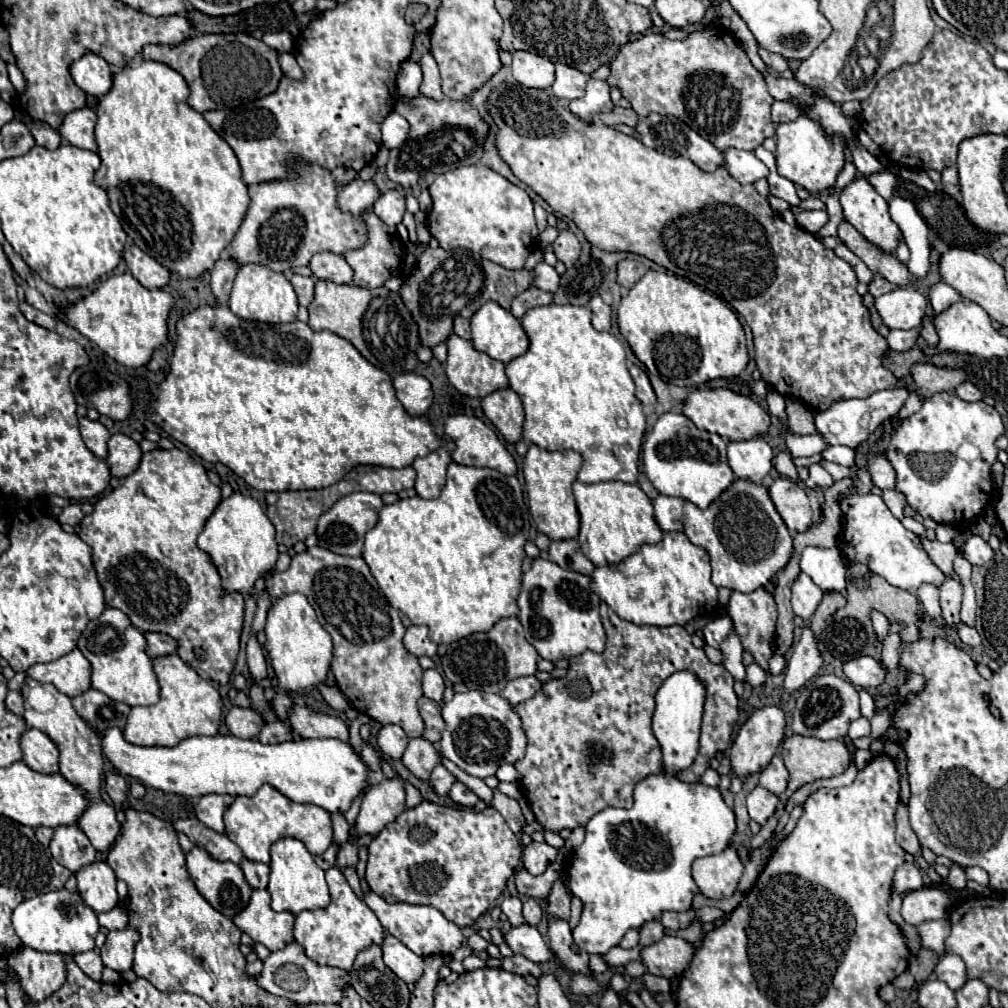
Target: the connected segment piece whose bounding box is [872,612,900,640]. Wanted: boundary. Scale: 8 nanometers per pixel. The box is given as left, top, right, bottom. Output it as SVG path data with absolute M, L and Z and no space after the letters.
M872 612L872 624L874 624L874 630L876 630L876 636L878 640L884 640L884 636L888 632L900 632L900 624L892 624L884 614L880 612Z

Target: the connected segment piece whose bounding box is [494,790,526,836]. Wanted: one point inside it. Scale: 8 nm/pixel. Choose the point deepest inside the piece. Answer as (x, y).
(510, 809)

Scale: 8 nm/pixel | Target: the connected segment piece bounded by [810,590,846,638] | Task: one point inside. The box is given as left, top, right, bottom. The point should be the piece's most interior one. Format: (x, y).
(832, 601)

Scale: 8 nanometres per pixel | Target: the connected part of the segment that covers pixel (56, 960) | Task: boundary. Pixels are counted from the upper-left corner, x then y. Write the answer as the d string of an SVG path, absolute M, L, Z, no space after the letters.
M18 948L8 956L8 966L20 976L26 996L44 1000L66 982L64 954L46 954L32 948Z

